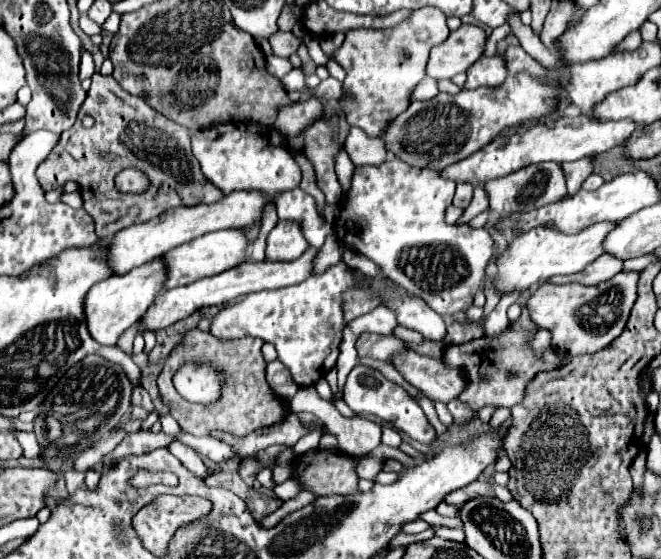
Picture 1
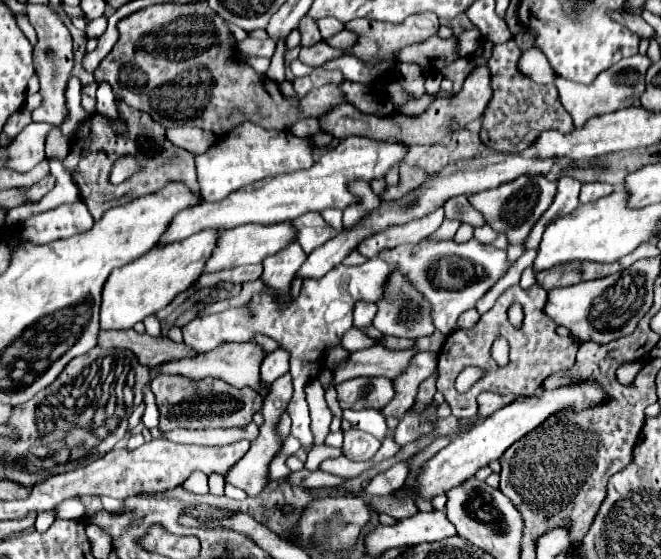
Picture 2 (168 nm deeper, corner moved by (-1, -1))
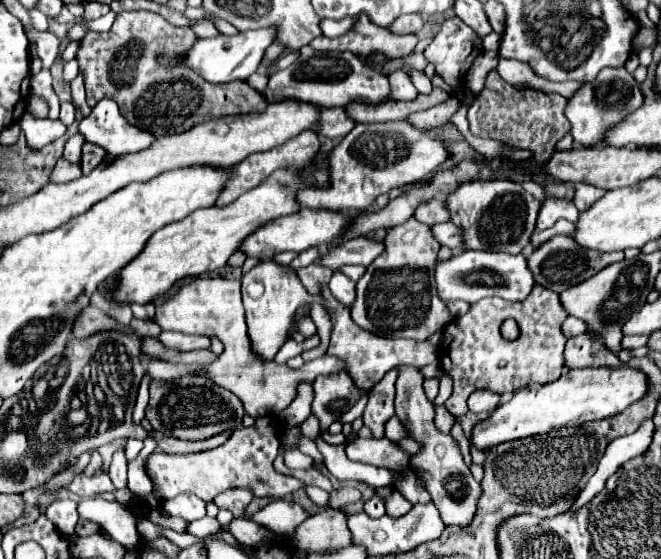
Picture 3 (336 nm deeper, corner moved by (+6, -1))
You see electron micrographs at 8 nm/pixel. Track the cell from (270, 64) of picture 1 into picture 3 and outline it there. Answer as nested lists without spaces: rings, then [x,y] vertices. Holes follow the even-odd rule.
[[[258,28],[258,30],[240,32],[236,36],[218,36],[206,40],[200,38],[188,52],[188,60],[184,64],[192,68],[196,74],[200,74],[204,80],[210,80],[212,84],[246,80],[250,74],[258,70],[266,48],[276,40],[276,36],[278,36],[278,28]]]

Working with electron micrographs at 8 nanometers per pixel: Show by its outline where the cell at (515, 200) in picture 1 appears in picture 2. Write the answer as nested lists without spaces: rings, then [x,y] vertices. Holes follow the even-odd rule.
[[[521,176],[521,180],[513,180],[509,184],[501,184],[497,188],[471,194],[469,202],[475,210],[483,214],[485,222],[495,232],[503,232],[507,236],[507,242],[509,242],[507,254],[511,260],[517,260],[525,252],[525,238],[529,236],[531,228],[553,202],[553,192],[557,192],[557,182],[547,180],[545,176],[537,176],[537,178]]]

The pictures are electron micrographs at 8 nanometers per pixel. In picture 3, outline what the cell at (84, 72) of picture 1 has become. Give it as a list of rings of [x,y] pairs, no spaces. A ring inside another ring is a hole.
[[[62,102],[60,106],[60,122],[64,126],[70,126],[76,120],[76,108],[72,102]]]

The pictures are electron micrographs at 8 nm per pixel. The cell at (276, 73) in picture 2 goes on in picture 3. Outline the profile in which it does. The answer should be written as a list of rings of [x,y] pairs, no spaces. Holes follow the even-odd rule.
[[[258,70],[258,72],[254,72],[246,82],[248,82],[252,88],[256,88],[258,92],[262,92],[262,90],[266,88],[266,84],[268,84],[268,74],[266,74],[264,70]]]

